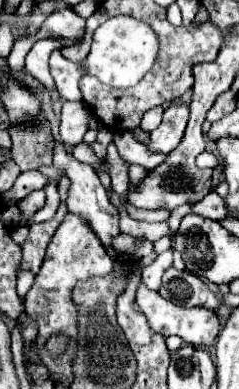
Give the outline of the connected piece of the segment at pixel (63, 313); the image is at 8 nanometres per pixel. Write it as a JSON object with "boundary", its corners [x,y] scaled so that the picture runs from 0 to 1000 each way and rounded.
{"boundary":[[[280,548],[264,573],[238,584],[205,635],[188,671],[172,681],[163,707],[146,712],[138,738],[121,743],[105,763],[105,805],[130,810],[163,830],[163,871],[155,892],[172,882],[197,882],[205,866],[255,856],[289,871],[314,871],[322,861],[322,789],[297,769],[297,748],[322,722],[372,717],[372,712],[431,712],[464,702],[473,676],[456,650],[439,645],[431,625],[397,609],[381,584],[314,548]]]}

